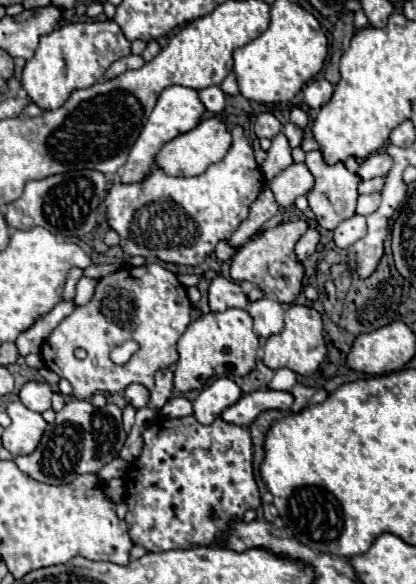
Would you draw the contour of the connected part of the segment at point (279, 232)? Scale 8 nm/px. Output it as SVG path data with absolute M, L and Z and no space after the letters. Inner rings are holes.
M298 219L298 221L284 221L274 229L254 235L236 251L230 265L230 277L234 281L250 281L258 285L264 295L276 295L278 303L292 305L302 291L302 279L304 279L304 265L298 261L294 245L306 233L306 229L308 223Z

